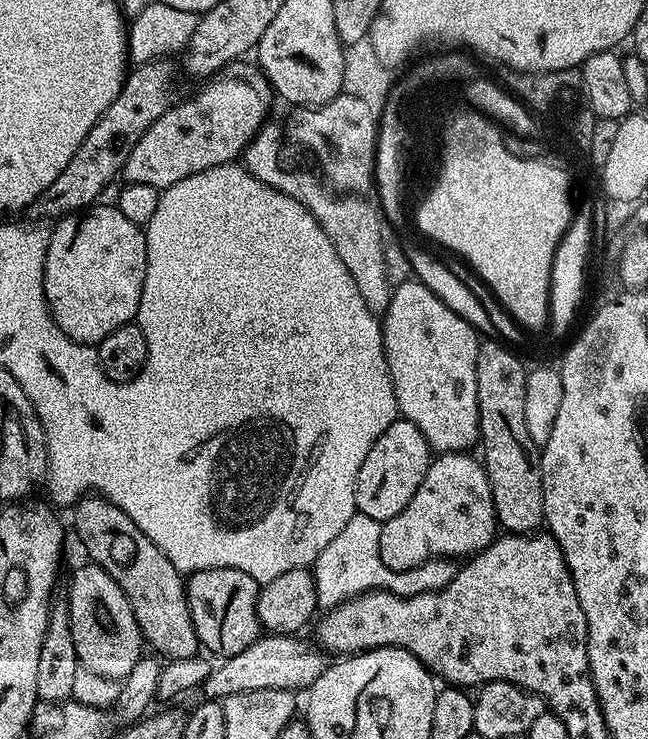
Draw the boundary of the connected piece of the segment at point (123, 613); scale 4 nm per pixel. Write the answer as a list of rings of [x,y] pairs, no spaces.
[[[84,562],[68,584],[66,599],[70,610],[70,634],[74,634],[74,650],[78,650],[81,669],[85,673],[93,672],[104,680],[123,681],[140,660],[145,642],[143,636],[140,635],[138,622],[134,618],[134,610],[126,594],[122,594],[118,582],[114,582],[114,578],[110,578],[110,574],[106,574],[106,570],[102,570],[97,564]]]

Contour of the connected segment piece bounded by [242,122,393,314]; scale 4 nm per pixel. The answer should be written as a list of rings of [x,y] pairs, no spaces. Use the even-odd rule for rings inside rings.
[[[272,122],[264,123],[256,137],[248,143],[242,153],[242,163],[254,178],[306,206],[310,214],[326,230],[326,238],[338,250],[338,258],[342,258],[342,266],[350,270],[350,278],[354,278],[354,286],[358,286],[358,294],[362,294],[362,302],[374,313],[383,314],[390,306],[393,285],[386,278],[386,262],[384,261],[385,233],[380,233],[382,216],[375,207],[367,204],[367,199],[356,194],[341,194],[333,190],[315,171],[303,172],[300,168],[287,168],[284,165],[284,144],[286,132]]]

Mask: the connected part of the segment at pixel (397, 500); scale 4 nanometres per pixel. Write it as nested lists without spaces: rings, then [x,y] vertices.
[[[398,418],[374,442],[370,454],[366,454],[366,462],[362,462],[362,470],[358,470],[356,483],[356,510],[361,516],[369,516],[373,522],[383,522],[394,518],[398,510],[414,498],[414,490],[422,486],[422,478],[426,478],[426,470],[430,463],[430,449],[426,438],[414,426],[414,422]]]

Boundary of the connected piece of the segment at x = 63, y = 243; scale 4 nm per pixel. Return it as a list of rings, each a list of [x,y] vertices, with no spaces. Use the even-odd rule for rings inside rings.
[[[104,203],[59,217],[55,221],[56,229],[51,229],[48,238],[44,263],[44,297],[48,300],[53,320],[71,340],[93,346],[99,345],[106,334],[118,330],[118,326],[135,321],[148,261],[148,237],[145,229],[130,222],[130,218],[126,218],[126,214],[122,214],[122,210],[111,203]]]

